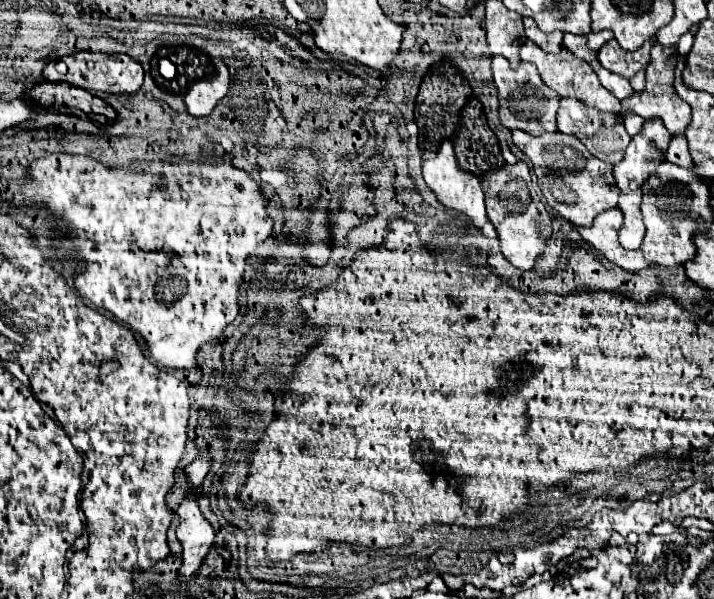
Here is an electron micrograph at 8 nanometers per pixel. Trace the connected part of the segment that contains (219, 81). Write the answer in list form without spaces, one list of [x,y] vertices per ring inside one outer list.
[[[222,61],[216,63],[216,73],[210,79],[196,81],[194,87],[186,93],[186,111],[192,117],[206,117],[212,113],[212,109],[218,105],[218,101],[228,91],[228,69]]]

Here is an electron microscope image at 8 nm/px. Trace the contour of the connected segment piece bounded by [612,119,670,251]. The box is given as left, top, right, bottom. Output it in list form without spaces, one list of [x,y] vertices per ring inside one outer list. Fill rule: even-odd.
[[[658,119],[654,121],[646,121],[642,131],[632,137],[626,155],[620,163],[612,165],[612,175],[614,175],[614,183],[620,189],[620,199],[618,199],[618,209],[624,215],[624,223],[622,229],[618,231],[620,243],[622,247],[630,249],[638,249],[642,245],[642,237],[644,237],[644,223],[642,223],[642,213],[640,213],[640,197],[642,197],[642,183],[650,177],[650,173],[656,171],[658,163],[662,163],[666,159],[666,149],[670,143],[670,133],[666,131],[666,127],[662,127],[662,123],[658,123]]]

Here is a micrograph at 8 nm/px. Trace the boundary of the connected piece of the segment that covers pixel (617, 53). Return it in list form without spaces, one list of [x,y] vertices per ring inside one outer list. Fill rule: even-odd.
[[[652,39],[648,43],[644,43],[636,53],[632,51],[624,51],[618,43],[608,41],[600,53],[598,53],[598,61],[604,69],[614,71],[616,75],[622,75],[626,79],[634,77],[640,69],[646,67],[648,59],[650,59],[650,47],[652,47]],[[646,61],[646,63],[644,63]]]

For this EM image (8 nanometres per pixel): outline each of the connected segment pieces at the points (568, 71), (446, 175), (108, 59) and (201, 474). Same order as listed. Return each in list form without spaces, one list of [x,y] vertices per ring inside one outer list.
[[[524,41],[524,43],[522,43],[522,47],[520,47],[520,59],[534,63],[534,65],[538,67],[538,73],[540,73],[542,81],[544,81],[550,89],[554,89],[560,97],[576,97],[576,99],[582,99],[586,105],[596,107],[596,109],[600,109],[600,111],[620,113],[620,101],[618,101],[610,91],[606,91],[606,89],[600,85],[600,81],[598,81],[594,69],[592,69],[586,61],[576,59],[576,57],[572,57],[572,59],[554,57],[554,55],[550,55],[550,53],[538,51],[538,45],[534,45],[534,43],[530,43],[530,41]]]
[[[444,141],[440,145],[440,151],[424,157],[422,175],[424,175],[424,181],[426,181],[428,189],[438,197],[438,201],[446,209],[452,209],[452,211],[458,211],[458,213],[466,215],[468,221],[470,221],[470,225],[474,225],[476,229],[482,229],[486,225],[484,193],[482,193],[480,179],[476,175],[470,175],[470,173],[466,173],[466,171],[462,171],[458,167],[458,161],[456,161],[456,155],[454,155],[454,149],[452,149],[450,141]]]
[[[80,51],[80,53],[74,53],[72,57],[64,57],[64,61],[68,65],[66,75],[60,75],[56,69],[52,69],[52,65],[46,65],[44,77],[48,81],[66,81],[66,83],[86,89],[86,91],[104,91],[104,93],[114,93],[114,95],[116,93],[124,93],[124,95],[138,93],[138,89],[142,87],[142,81],[144,81],[142,65],[138,65],[128,55],[104,55],[104,53]]]
[[[198,457],[194,463],[190,463],[186,467],[186,477],[190,481],[190,485],[202,485],[202,479],[206,477],[208,473],[208,467],[210,467],[210,459],[208,457]]]

